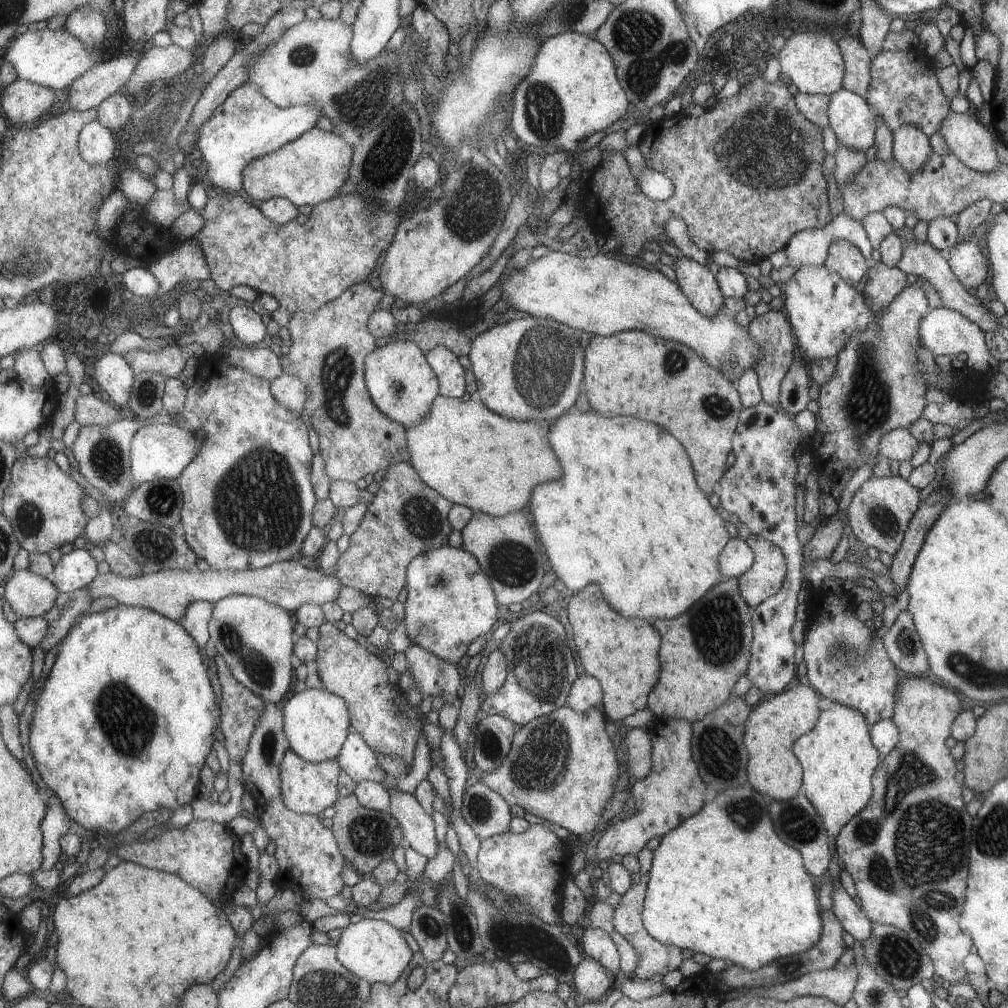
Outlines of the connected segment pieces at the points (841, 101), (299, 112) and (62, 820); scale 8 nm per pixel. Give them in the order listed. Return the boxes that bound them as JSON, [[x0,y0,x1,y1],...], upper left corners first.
[[827,88,876,152],[197,81,321,193],[40,794,72,870]]

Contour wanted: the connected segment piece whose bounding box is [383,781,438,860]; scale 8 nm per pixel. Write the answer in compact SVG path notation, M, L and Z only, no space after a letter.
M385 782L383 785L385 790L387 790L387 794L389 794L387 812L391 815L392 823L400 823L405 846L411 847L415 852L425 856L427 860L433 858L437 854L438 845L437 841L435 841L431 816L423 811L413 794L397 789L395 782Z

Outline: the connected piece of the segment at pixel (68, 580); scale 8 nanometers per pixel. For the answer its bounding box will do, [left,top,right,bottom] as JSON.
[52,547,97,592]

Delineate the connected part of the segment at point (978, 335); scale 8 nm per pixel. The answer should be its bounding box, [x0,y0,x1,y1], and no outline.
[917,307,997,375]

